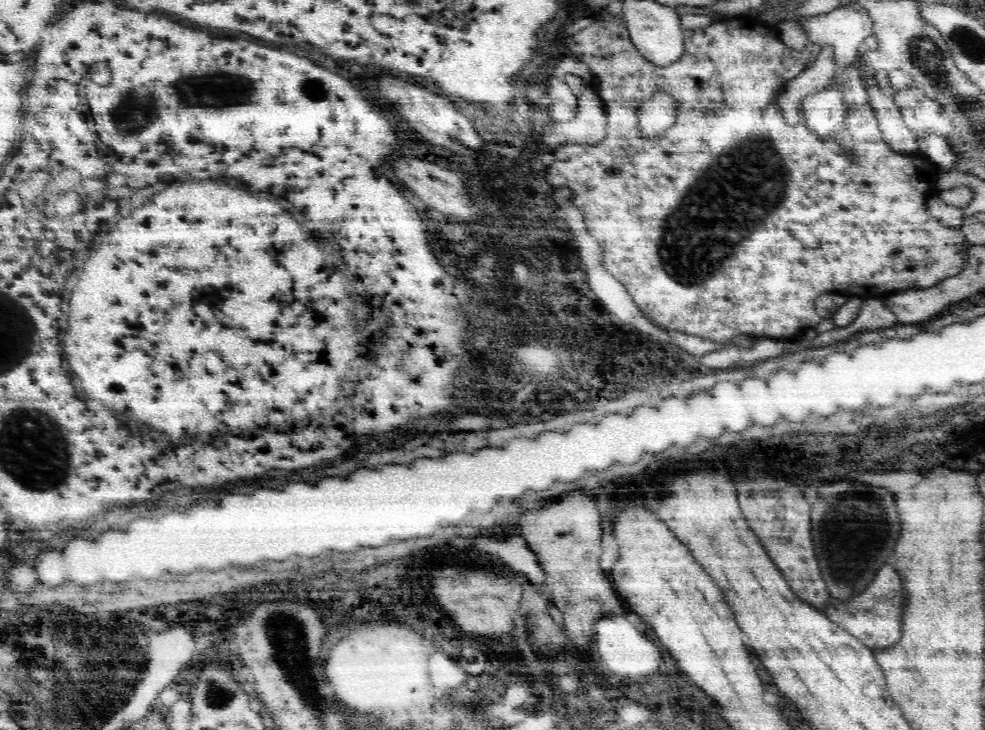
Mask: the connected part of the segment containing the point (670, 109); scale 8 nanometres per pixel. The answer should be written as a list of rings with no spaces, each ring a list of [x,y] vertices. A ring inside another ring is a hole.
[[[658,92],[644,101],[639,116],[638,129],[644,138],[652,138],[670,128],[676,120],[676,101],[665,92]]]

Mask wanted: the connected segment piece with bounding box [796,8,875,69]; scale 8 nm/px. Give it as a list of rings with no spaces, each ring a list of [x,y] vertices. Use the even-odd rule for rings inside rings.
[[[836,9],[826,14],[816,14],[816,16],[800,16],[798,23],[803,26],[808,42],[820,46],[830,45],[834,49],[834,62],[837,69],[855,66],[859,48],[864,38],[874,35],[875,20],[867,15],[862,15],[853,9]]]

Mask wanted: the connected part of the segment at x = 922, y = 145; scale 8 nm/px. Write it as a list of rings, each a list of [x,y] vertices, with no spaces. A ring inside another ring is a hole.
[[[927,132],[916,139],[918,153],[927,158],[930,163],[942,172],[955,170],[958,157],[948,141],[948,138]]]

